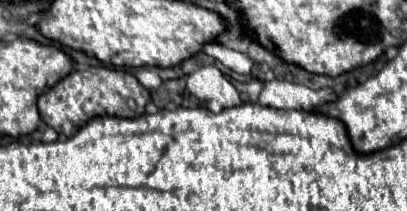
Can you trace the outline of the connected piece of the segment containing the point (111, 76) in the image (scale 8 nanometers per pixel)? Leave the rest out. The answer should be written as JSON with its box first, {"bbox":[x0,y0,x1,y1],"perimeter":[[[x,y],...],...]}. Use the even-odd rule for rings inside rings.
{"bbox":[38,65,150,137],"perimeter":[[[98,65],[86,71],[72,71],[54,87],[44,91],[38,97],[38,111],[42,121],[48,127],[52,127],[60,137],[70,137],[96,115],[140,117],[144,113],[148,99],[150,93],[138,83],[138,79],[132,73]]]}

